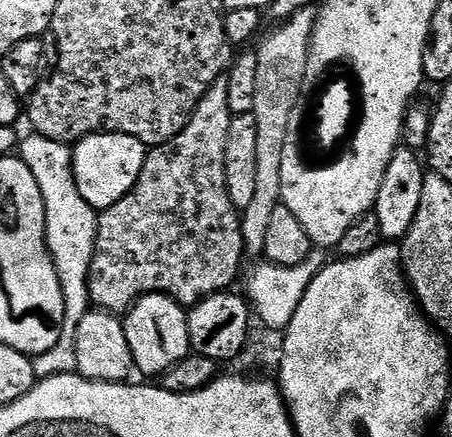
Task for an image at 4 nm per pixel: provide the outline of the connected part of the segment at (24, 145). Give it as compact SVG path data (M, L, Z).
M28 134L17 148L18 158L33 169L33 177L37 177L37 186L41 188L41 197L45 201L45 229L47 230L47 248L53 257L53 265L57 269L57 277L61 281L61 289L65 297L65 321L63 322L63 339L74 340L77 325L81 317L92 306L89 293L89 277L95 256L99 215L81 197L77 189L75 174L71 168L72 148L66 143L58 143L44 135Z

